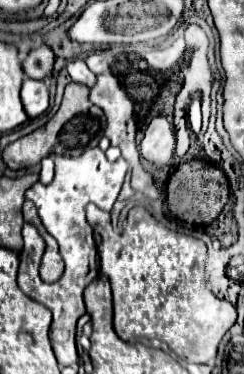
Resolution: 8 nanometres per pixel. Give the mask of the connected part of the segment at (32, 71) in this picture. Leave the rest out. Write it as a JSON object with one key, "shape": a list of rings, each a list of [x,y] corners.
{"shape":[[[41,45],[37,51],[31,51],[29,57],[23,61],[23,73],[29,79],[47,79],[53,73],[55,53],[51,47]]]}

